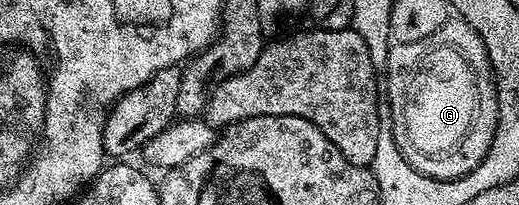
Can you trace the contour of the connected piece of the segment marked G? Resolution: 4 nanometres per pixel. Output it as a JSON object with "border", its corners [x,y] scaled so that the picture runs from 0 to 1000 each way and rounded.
{"border":[[[863,93],[859,137],[836,180],[815,195],[773,195],[748,254],[742,346],[750,517],[755,532],[755,634],[771,751],[802,834],[838,873],[865,883],[904,849],[931,780],[960,595],[956,395],[948,361],[942,263],[929,185],[908,122],[892,127]]]}

